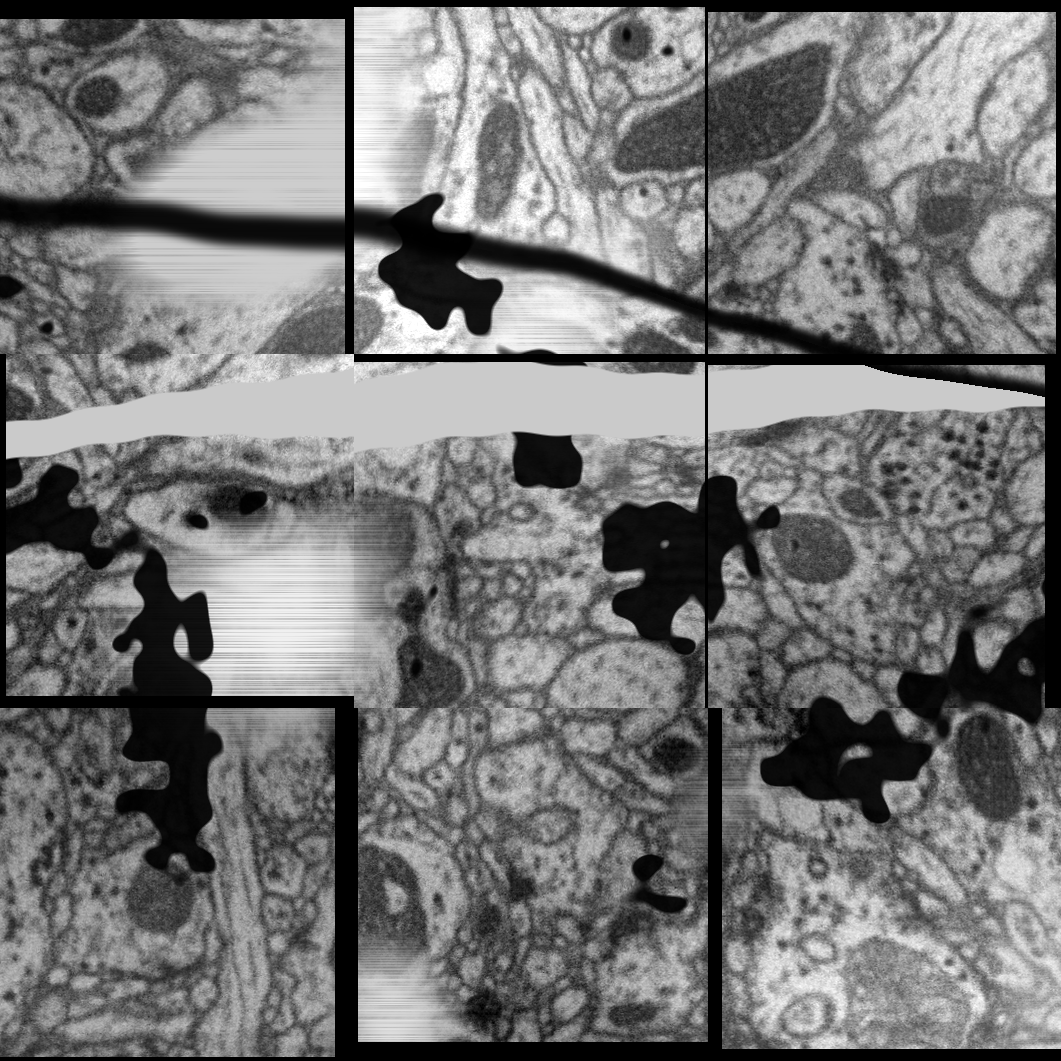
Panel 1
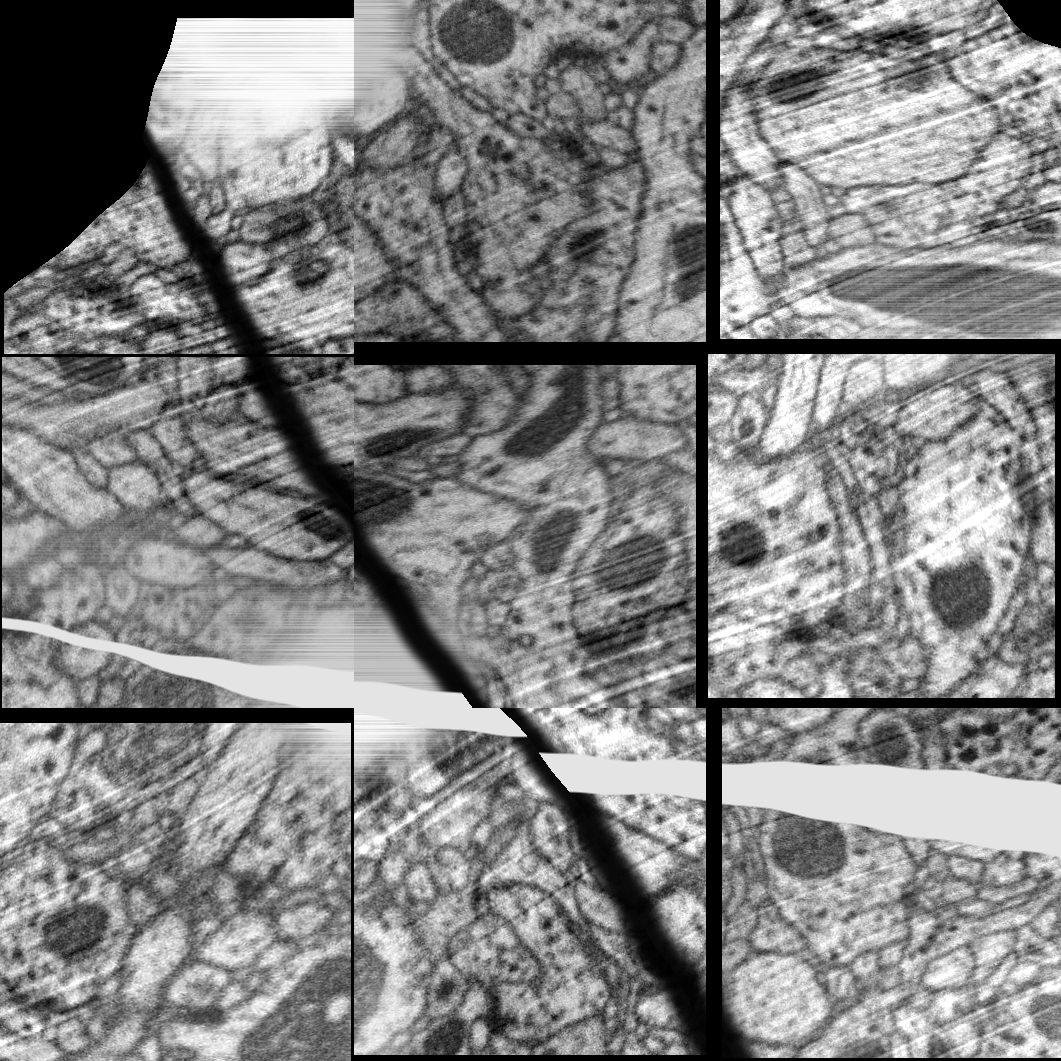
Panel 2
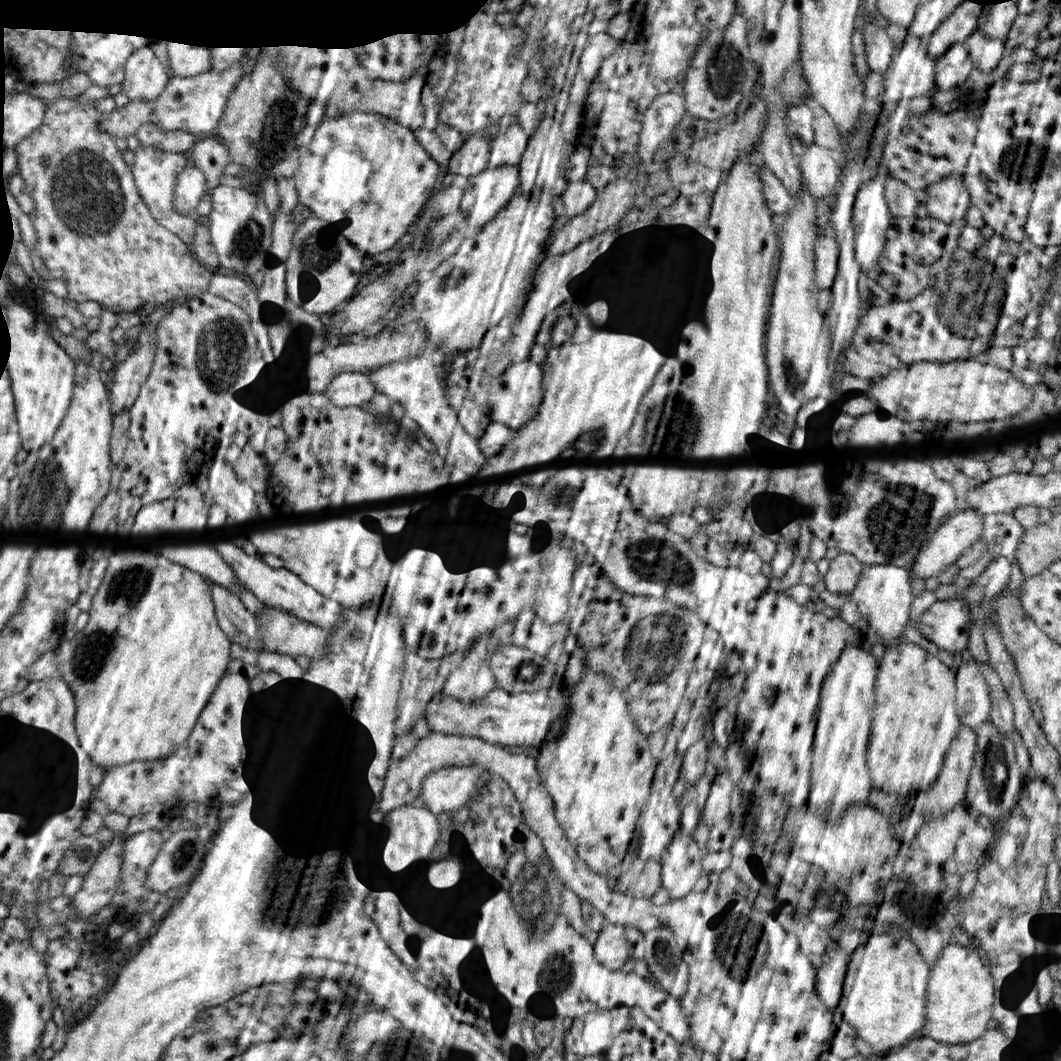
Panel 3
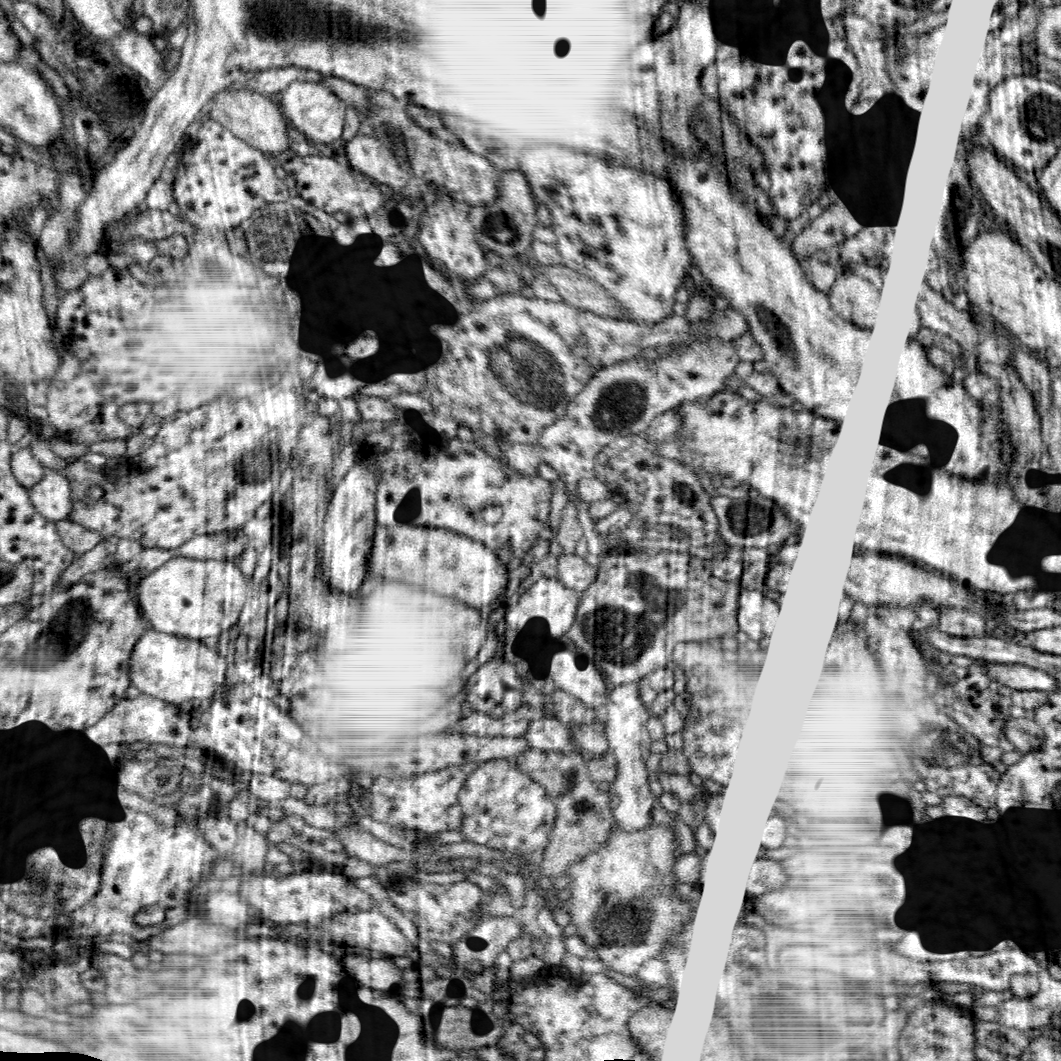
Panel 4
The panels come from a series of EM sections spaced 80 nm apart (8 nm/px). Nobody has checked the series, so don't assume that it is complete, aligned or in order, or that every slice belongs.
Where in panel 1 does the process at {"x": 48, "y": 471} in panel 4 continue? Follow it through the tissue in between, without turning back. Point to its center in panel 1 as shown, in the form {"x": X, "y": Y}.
{"x": 992, "y": 642}

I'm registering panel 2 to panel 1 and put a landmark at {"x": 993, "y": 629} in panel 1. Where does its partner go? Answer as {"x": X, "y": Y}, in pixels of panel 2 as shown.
{"x": 950, "y": 960}

